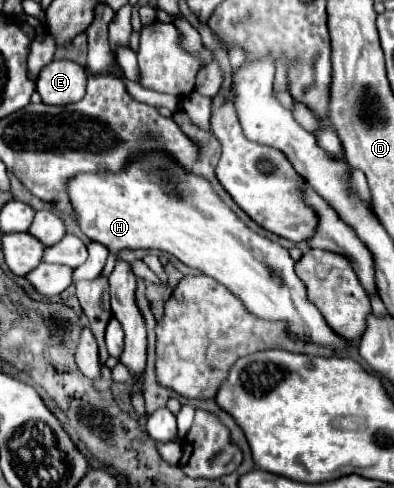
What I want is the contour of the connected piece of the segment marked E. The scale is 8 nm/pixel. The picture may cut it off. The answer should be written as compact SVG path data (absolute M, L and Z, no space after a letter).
M53 60L41 68L37 78L37 92L45 104L65 106L79 102L85 96L87 74L85 68L71 60Z

